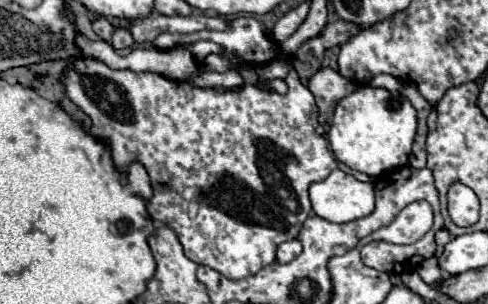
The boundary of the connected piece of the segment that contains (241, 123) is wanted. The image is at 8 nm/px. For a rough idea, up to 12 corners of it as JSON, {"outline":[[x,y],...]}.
{"outline":[[79,57],[67,97],[155,225],[233,281],[335,161],[295,71],[219,91]]}

